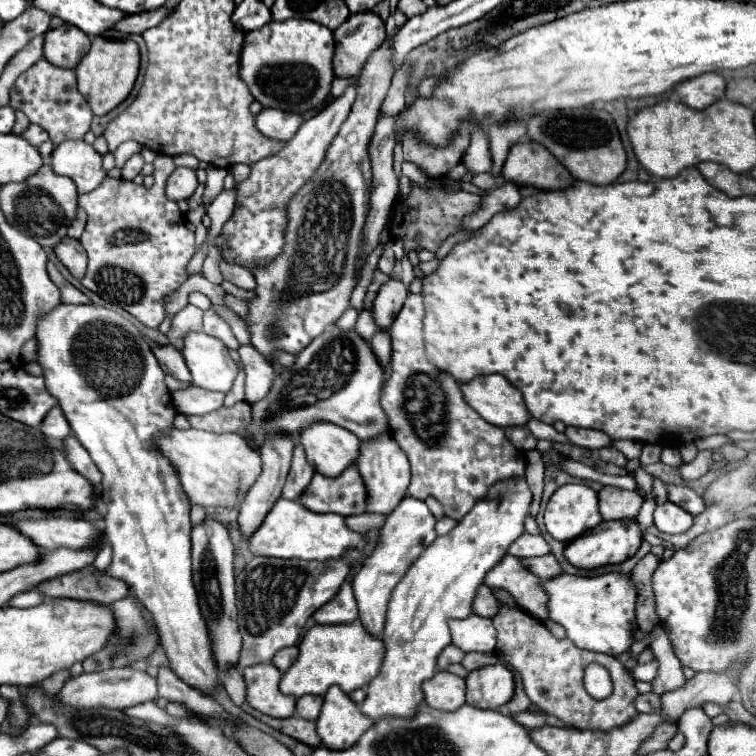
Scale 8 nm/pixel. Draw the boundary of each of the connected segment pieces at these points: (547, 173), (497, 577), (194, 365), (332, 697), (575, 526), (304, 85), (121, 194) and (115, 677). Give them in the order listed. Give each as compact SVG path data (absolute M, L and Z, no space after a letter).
M518 142L510 148L502 168L502 178L514 184L536 186L538 190L566 190L574 184L572 174L538 142Z
M506 554L484 578L484 584L490 588L504 588L508 590L516 602L536 620L546 620L548 612L544 612L544 604L546 604L546 596L544 590L540 588L542 580L532 576L522 564L520 560L516 560L514 556Z
M192 332L190 336L184 338L184 348L182 356L192 372L192 384L206 388L206 390L216 390L222 394L228 394L232 388L232 382L238 374L238 364L232 360L230 350L216 338L204 334L204 332Z
M332 686L324 696L322 712L316 720L322 744L332 750L346 750L372 726L374 722L364 716L358 704L342 692L340 686Z
M586 484L560 486L548 500L546 530L560 542L570 542L602 522L598 512L598 492Z
M312 20L270 22L260 30L252 30L244 38L240 76L248 84L256 102L266 108L304 114L318 108L330 96L334 70L334 36L332 30Z
M158 154L152 188L106 176L98 188L78 198L78 204L88 214L88 224L80 238L88 252L88 272L82 286L96 292L102 300L124 308L148 328L158 328L164 320L162 298L186 280L186 264L196 252L194 232L186 228L178 204L168 200L164 192L166 178L174 168L172 156Z
M110 668L108 672L92 672L92 674L80 674L78 678L70 678L66 686L60 690L60 702L76 708L128 708L136 706L148 700L158 698L158 682L156 678L148 676L146 672L134 670L134 668Z

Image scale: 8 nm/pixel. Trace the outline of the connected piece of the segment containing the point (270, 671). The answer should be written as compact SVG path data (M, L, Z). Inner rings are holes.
M256 664L242 670L248 686L248 704L262 714L288 718L296 712L296 698L278 690L282 672L274 664Z

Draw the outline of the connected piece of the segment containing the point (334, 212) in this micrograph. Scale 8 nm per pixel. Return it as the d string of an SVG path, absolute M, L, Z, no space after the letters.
M398 28L392 36L388 36L378 50L370 54L370 58L364 64L364 70L358 76L358 88L356 88L356 102L350 110L350 116L342 124L340 132L332 140L328 148L328 156L324 158L324 164L320 166L320 172L290 200L288 204L288 246L284 246L282 256L278 256L270 266L258 268L254 272L254 278L258 282L256 300L250 300L250 314L246 318L246 324L252 334L252 346L266 356L266 360L274 362L272 352L274 350L286 350L290 354L298 354L302 348L306 348L316 336L320 336L324 330L334 326L334 322L342 316L342 312L350 306L350 294L356 286L356 258L360 256L360 240L362 240L362 226L368 214L370 204L370 188L372 188L372 170L368 160L368 142L372 138L374 126L378 122L380 104L390 88L392 76L394 76L394 64L392 64L392 44Z

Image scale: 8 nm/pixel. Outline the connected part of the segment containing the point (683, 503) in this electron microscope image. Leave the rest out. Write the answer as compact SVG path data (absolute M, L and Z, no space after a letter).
M668 486L668 492L670 492L670 502L678 504L680 508L684 508L686 512L690 514L702 514L704 508L706 508L706 502L690 488L686 486Z

